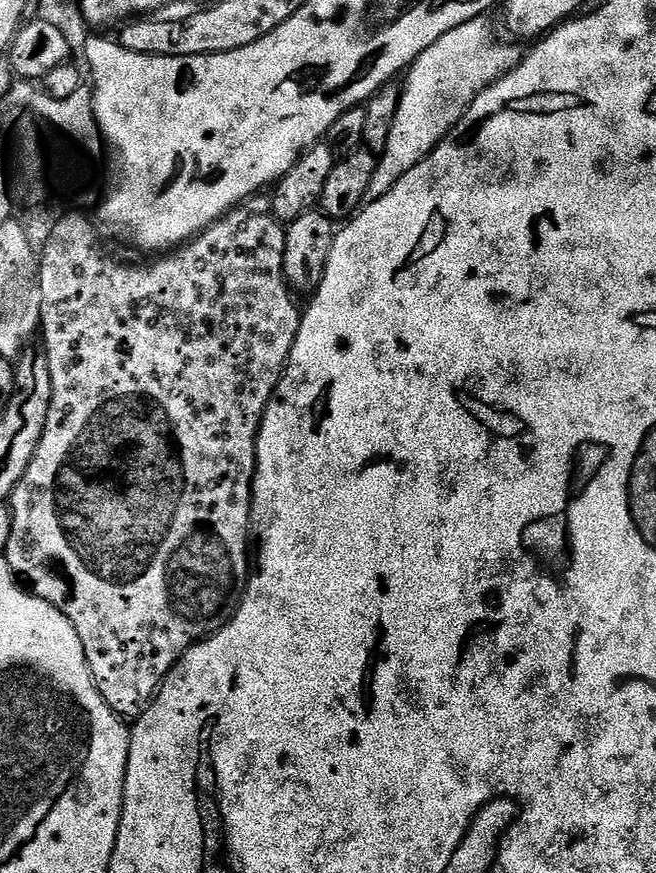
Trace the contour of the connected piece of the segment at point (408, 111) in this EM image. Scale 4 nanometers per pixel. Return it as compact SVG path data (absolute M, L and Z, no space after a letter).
M479 16L470 22L462 22L462 26L454 26L454 30L442 34L442 38L434 42L434 46L426 46L426 50L422 50L420 57L412 63L403 77L398 114L394 114L394 130L390 130L390 142L384 154L377 159L374 178L370 178L370 186L364 195L365 201L382 198L382 194L390 191L406 174L410 174L410 170L414 170L418 162L422 162L441 142L449 139L456 123L462 119L474 98L482 94L482 90L497 84L507 72L512 72L519 66L522 52L515 48L515 43L512 44L503 44L496 37L488 18Z

